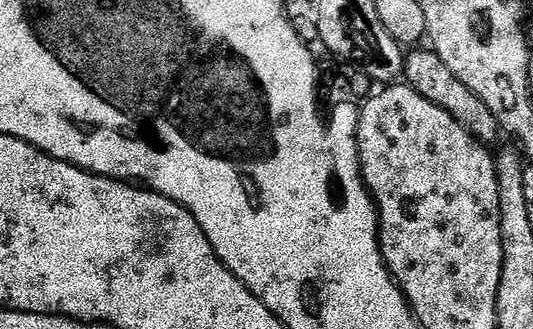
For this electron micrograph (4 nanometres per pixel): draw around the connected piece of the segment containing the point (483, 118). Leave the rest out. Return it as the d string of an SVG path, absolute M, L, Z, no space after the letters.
M420 49L409 50L404 57L403 78L406 80L407 86L422 93L422 97L426 97L426 101L434 101L434 105L438 105L438 109L446 109L446 113L450 113L450 117L454 117L454 121L461 123L481 143L492 145L492 142L502 135L502 128L496 119L496 114L486 105L486 101L482 101L482 97L478 97L470 89L466 89L466 85L462 85L462 81L458 81L458 77L454 77L454 73L450 73L446 61L442 61L442 57L438 57L436 51L416 50Z

